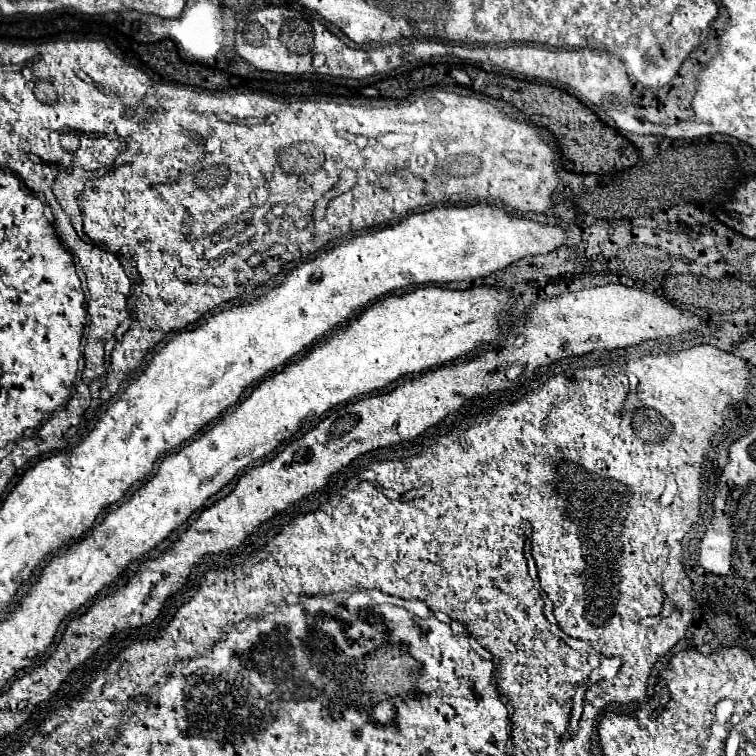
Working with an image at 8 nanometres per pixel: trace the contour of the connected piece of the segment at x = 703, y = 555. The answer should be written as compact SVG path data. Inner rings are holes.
M724 484L722 488L718 486L718 494L716 494L716 520L712 520L708 532L704 534L702 542L700 542L700 564L718 576L726 576L732 570L732 542L734 542L734 532L730 530L730 520L728 515L724 514L724 506L726 506L726 496L728 496L730 488L728 484Z

